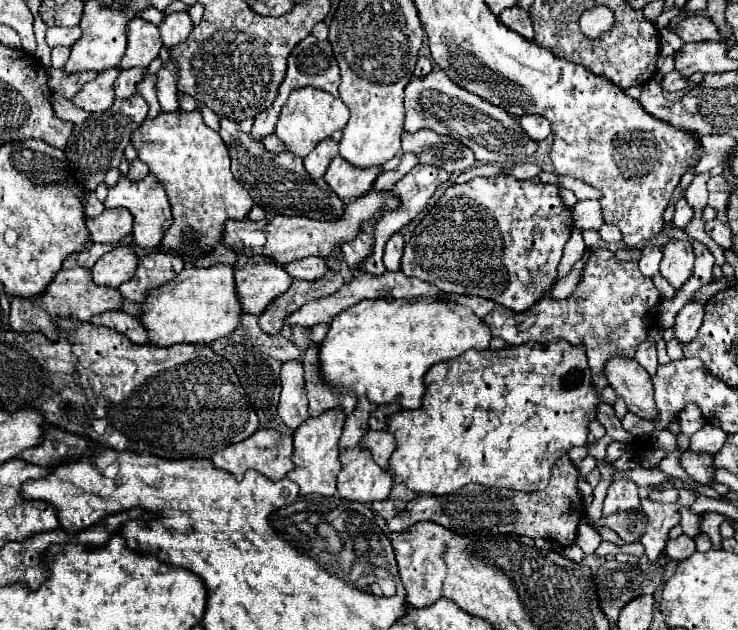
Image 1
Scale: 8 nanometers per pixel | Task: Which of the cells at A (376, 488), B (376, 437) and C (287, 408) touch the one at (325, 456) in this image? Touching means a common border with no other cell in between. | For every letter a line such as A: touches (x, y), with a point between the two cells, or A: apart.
A: touches (339, 471)
B: apart
C: touches (301, 423)

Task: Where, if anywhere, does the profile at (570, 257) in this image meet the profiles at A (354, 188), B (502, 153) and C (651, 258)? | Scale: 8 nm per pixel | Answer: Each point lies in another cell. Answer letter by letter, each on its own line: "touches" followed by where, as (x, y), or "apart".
A: apart
B: apart
C: apart

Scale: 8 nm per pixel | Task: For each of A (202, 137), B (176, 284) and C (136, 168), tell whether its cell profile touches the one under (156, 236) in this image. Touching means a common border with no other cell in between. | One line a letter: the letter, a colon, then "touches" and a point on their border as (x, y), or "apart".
A: touches (167, 200)
B: apart
C: touches (135, 181)

